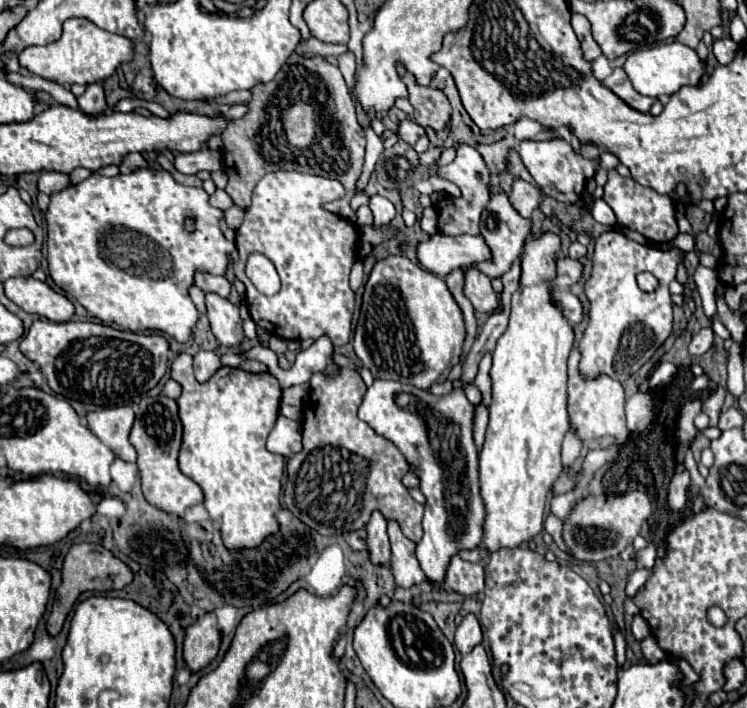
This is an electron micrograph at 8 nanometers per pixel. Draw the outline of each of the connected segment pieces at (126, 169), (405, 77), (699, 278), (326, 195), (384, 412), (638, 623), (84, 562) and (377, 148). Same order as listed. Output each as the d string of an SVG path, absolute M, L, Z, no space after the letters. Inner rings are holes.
M131 153L131 155L127 155L125 159L123 159L123 163L121 163L121 173L123 175L129 175L129 173L135 173L137 169L145 169L145 167L149 167L149 163L145 161L145 157L141 155L141 153Z
M397 61L397 73L401 81L407 85L409 103L413 105L413 119L421 127L431 127L433 131L443 131L451 119L451 105L443 91L427 85L419 85L415 77Z
M699 265L695 275L693 275L693 279L695 279L697 289L701 293L705 315L711 319L715 315L715 311L717 311L717 307L715 307L715 285L719 283L719 275L717 275L715 269Z
M301 171L267 173L253 189L253 203L249 209L245 209L245 219L237 229L235 243L239 251L239 261L235 263L235 275L247 287L247 305L253 321L257 325L267 321L267 325L273 325L273 335L277 337L301 341L301 339L319 339L321 335L327 335L331 337L333 345L345 345L349 341L351 313L355 303L355 293L349 285L349 271L359 247L357 227L321 207L327 199L339 199L343 197L343 193L345 193L343 185L337 179ZM251 253L261 253L275 265L281 277L281 289L273 297L259 293L245 275L245 263Z
M375 379L373 385L365 389L363 403L359 407L359 419L365 421L371 429L375 429L385 439L393 441L399 447L399 451L405 455L407 463L417 467L417 475L421 479L421 491L427 497L425 515L423 515L425 535L417 543L417 559L427 579L441 589L445 585L445 573L447 573L451 557L457 555L461 549L475 549L479 545L483 537L485 515L487 515L487 509L479 491L477 449L473 443L473 405L467 401L463 389L453 389L449 395L437 397L413 385ZM399 393L407 393L407 407L397 403Z
M637 613L637 615L633 617L633 621L631 621L631 633L633 633L633 637L639 639L639 641L651 633L649 623L647 623L639 613Z
M79 543L73 545L65 557L63 563L63 583L57 589L57 597L59 597L59 605L57 609L53 609L51 617L47 619L47 631L49 635L57 635L65 623L65 617L69 615L69 611L73 609L77 597L83 591L111 591L111 589L123 589L127 583L133 581L133 571L121 561L117 559L111 551L107 551L105 547L97 545L97 543Z
M363 125L363 131L365 131L365 137L367 137L365 165L375 165L375 161L379 159L381 151L383 151L383 141L377 137L377 133L369 125Z

